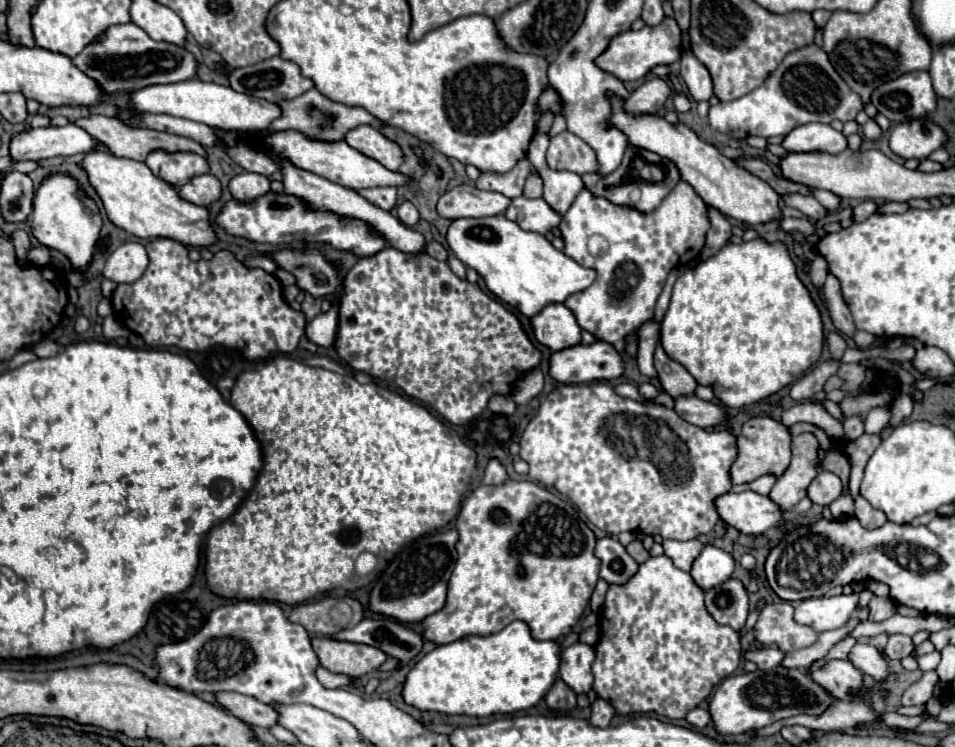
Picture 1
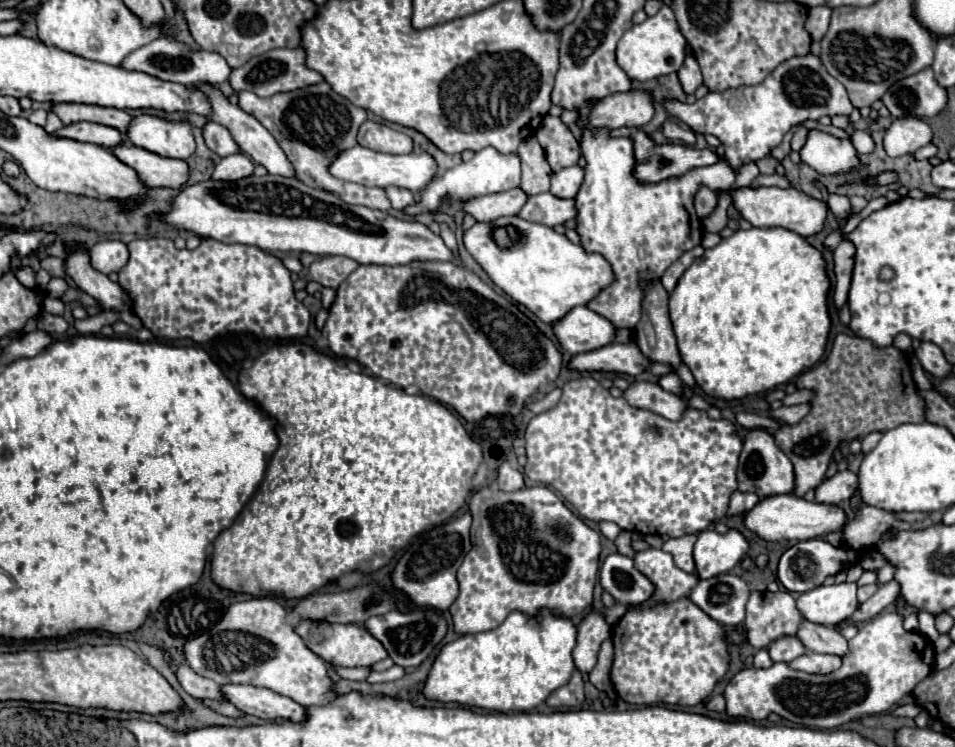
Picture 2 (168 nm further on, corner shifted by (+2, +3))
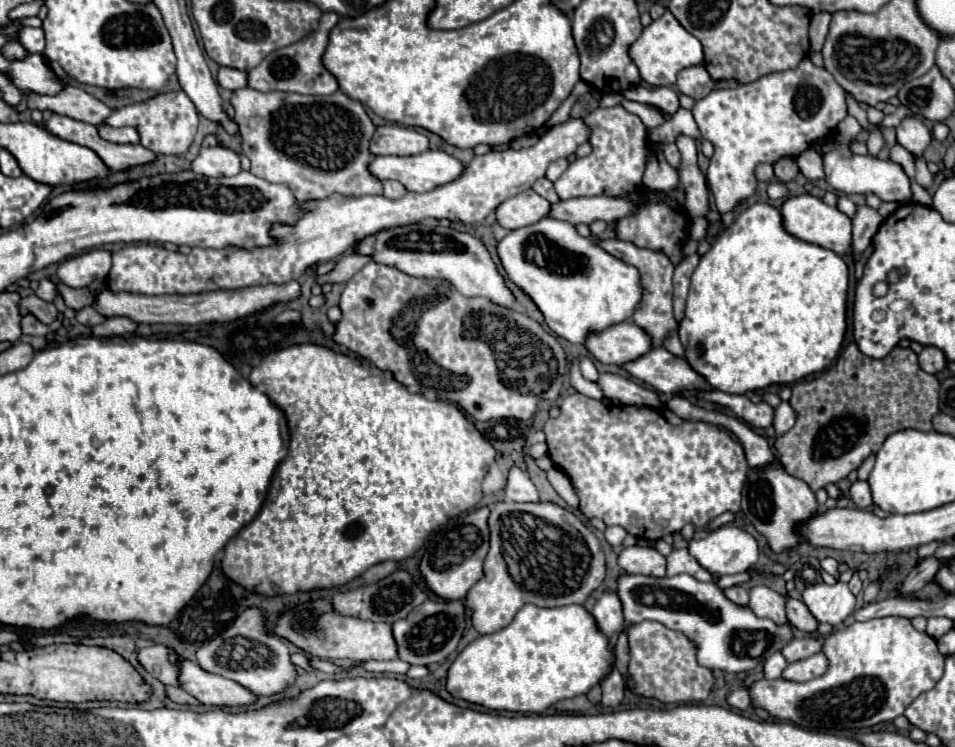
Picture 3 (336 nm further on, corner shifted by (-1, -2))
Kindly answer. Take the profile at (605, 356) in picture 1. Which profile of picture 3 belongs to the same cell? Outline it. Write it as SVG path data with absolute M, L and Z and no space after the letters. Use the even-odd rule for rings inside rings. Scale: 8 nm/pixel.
M655 347L649 353L621 365L635 379L651 385L659 393L677 395L681 391L709 389L705 379L697 375L685 359L671 355L665 347Z

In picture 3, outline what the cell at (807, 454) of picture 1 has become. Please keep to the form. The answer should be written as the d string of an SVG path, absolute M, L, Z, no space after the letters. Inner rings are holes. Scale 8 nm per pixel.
M849 343L839 353L837 361L827 371L823 371L821 377L795 383L789 403L797 411L797 423L793 429L775 439L775 449L779 453L777 459L787 473L793 473L813 491L817 491L829 483L845 479L863 463L869 453L877 453L885 437L897 429L931 431L931 419L939 413L939 381L935 375L929 375L919 367L917 355L911 349L895 347L883 361L863 355L855 343Z

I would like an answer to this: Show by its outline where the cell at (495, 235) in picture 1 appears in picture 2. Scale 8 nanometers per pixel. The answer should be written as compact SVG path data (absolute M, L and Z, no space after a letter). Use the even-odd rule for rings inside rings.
M518 216L478 222L464 232L464 244L498 288L502 288L512 300L524 304L546 324L556 324L572 308L586 306L614 282L612 266L604 256L586 252L580 244L570 242L564 234L558 234L546 224L526 222ZM496 228L514 228L518 240L506 248L498 246L494 240Z

